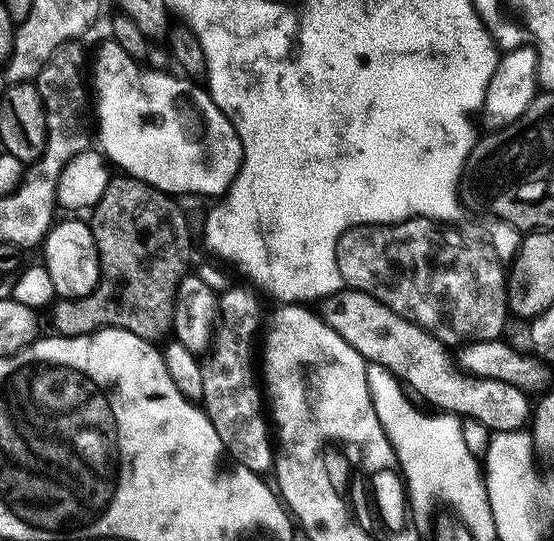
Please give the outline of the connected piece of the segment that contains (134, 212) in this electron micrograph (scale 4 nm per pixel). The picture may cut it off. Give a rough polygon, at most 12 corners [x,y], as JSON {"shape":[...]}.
{"shape":[[117,174],[92,209],[101,277],[59,336],[173,327],[189,269],[174,197]]}

